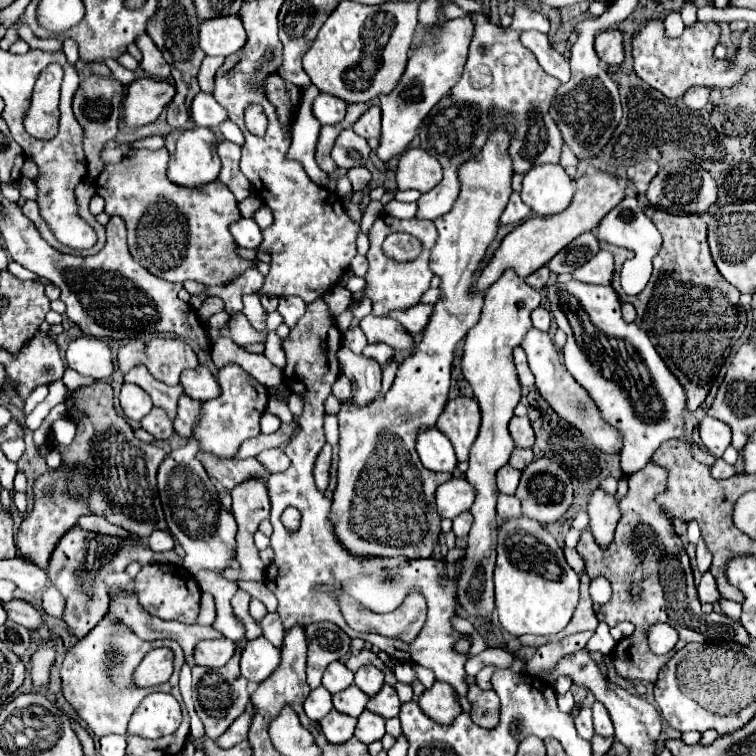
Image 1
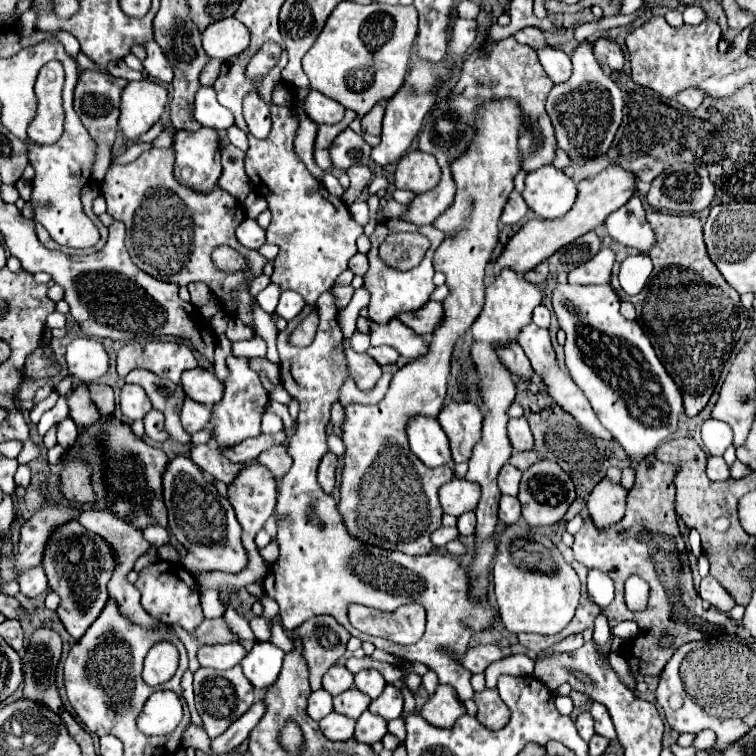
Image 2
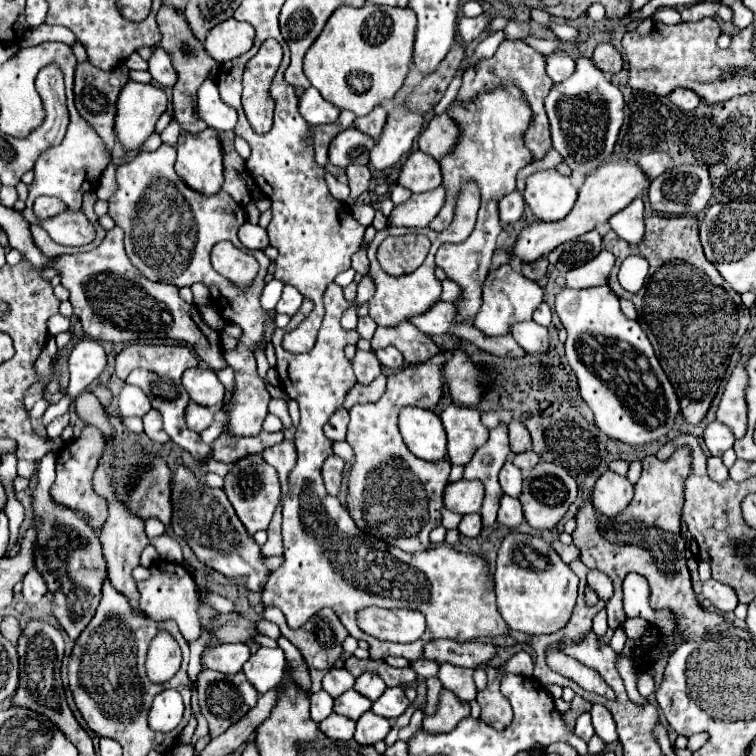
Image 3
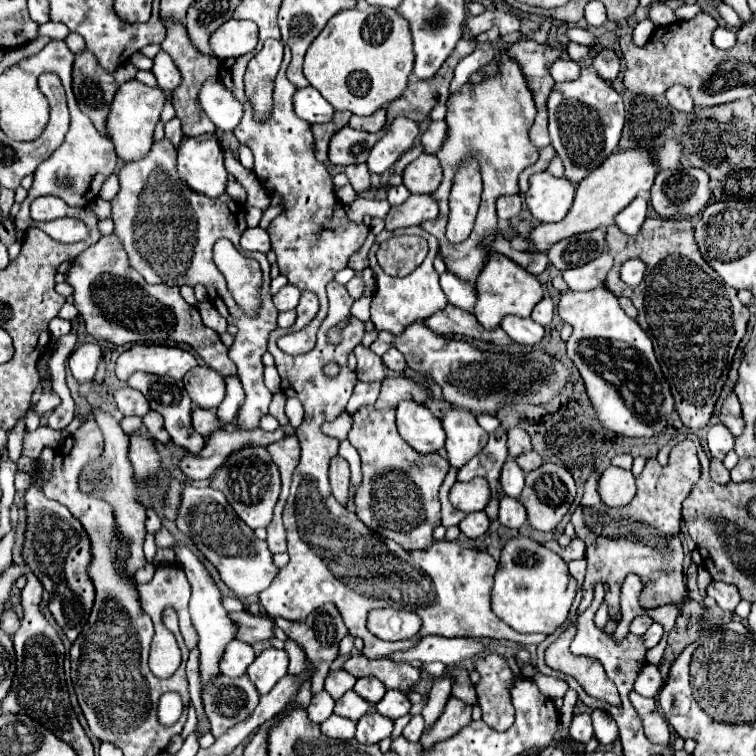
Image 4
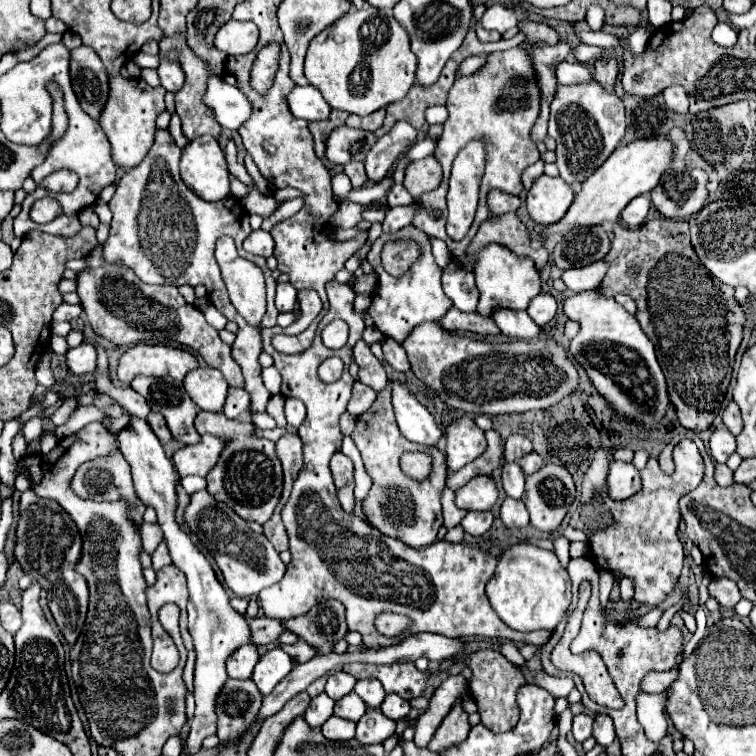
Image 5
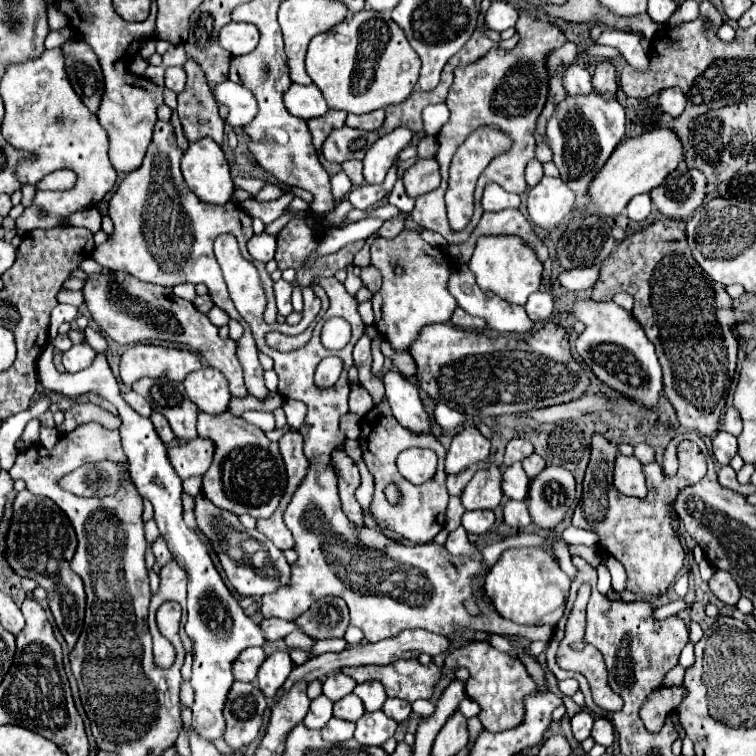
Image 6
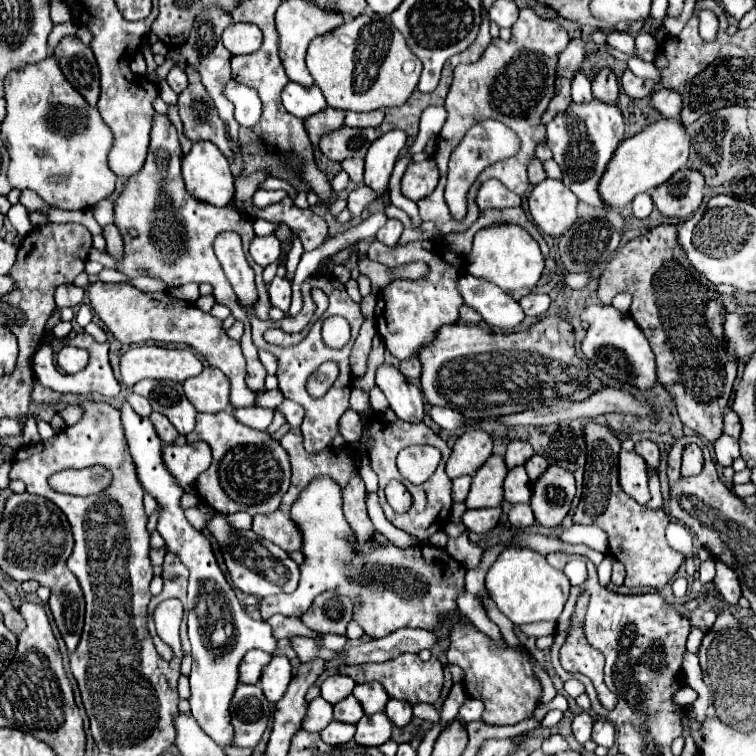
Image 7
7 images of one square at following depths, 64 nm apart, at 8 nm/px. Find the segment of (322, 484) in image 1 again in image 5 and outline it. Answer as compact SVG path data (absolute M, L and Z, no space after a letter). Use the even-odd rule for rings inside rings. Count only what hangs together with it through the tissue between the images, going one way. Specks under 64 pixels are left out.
M336 452L330 460L330 468L332 468L332 476L336 482L336 490L338 490L338 498L340 504L344 508L346 514L354 514L354 464L348 456L344 456L342 452Z

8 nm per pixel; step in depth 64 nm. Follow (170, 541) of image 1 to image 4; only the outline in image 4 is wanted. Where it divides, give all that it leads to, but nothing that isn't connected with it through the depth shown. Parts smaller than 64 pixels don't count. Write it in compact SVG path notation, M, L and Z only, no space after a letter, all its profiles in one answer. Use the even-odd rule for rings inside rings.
M146 508L146 530L148 532L158 532L162 528L160 516L154 512L154 508Z

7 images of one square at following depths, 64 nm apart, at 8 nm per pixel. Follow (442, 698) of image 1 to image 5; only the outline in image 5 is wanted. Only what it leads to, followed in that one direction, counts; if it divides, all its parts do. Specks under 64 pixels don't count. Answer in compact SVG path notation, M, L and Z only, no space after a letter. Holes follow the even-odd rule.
M456 702L450 714L440 724L440 728L436 730L432 742L428 744L428 750L440 754L452 746L458 746L468 738L468 732L470 732L468 714L464 714L464 710L460 708L460 702Z

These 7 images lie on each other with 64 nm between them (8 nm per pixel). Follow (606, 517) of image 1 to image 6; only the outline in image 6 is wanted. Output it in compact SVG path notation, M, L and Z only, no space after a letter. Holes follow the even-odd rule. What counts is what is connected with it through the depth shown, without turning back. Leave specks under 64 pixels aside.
M620 454L616 458L614 486L618 488L620 494L626 494L626 496L636 496L640 500L644 500L648 496L642 464L640 464L640 460L636 456Z

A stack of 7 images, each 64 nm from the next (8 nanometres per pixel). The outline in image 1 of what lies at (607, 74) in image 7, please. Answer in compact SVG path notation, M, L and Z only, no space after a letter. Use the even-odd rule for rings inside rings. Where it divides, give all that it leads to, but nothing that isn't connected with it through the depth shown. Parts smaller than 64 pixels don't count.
M606 30L596 36L596 54L606 66L620 66L624 60L624 48L622 48L622 34L618 30Z

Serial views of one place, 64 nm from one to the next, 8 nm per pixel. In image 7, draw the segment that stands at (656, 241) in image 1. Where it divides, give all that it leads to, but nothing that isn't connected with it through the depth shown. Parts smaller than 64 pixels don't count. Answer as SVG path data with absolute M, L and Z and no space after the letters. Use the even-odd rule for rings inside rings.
M648 192L640 194L632 200L632 216L634 218L646 218L652 212L652 208L654 208L654 202L652 202Z

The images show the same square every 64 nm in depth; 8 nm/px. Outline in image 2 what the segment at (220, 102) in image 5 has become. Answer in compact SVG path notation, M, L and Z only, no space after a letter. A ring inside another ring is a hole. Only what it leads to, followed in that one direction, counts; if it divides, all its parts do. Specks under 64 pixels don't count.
M202 86L196 92L196 104L194 104L194 116L202 126L214 128L214 130L228 130L234 126L234 114L220 106L216 100L216 90L212 86Z

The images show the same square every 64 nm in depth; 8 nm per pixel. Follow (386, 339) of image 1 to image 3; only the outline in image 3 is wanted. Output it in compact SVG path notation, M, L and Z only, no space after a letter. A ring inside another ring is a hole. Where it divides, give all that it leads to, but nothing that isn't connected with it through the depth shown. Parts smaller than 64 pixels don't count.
M412 322L400 324L400 328L376 328L374 338L371 339L371 349L380 350L388 346L398 348L410 366L442 354L438 344L428 334L420 332Z

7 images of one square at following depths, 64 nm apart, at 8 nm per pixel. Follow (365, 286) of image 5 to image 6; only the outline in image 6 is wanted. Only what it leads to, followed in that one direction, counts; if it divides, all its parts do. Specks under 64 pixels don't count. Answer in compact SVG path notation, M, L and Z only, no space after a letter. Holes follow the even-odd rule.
M364 266L362 268L362 274L360 274L360 278L362 278L362 282L368 286L368 290L374 294L374 292L378 292L380 290L380 286L382 286L382 274L380 274L380 270L376 268L376 266Z

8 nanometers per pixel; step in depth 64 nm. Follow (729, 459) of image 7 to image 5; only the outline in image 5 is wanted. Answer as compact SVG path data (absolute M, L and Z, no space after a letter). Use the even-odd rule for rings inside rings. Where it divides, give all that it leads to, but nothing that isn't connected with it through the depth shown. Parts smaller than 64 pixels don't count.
M714 430L710 438L710 452L716 462L726 462L728 456L736 450L736 438L728 430Z

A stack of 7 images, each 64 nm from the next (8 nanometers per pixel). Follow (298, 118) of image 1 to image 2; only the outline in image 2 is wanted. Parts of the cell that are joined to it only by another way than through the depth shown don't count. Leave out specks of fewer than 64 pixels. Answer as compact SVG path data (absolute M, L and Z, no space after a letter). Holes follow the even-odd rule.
M300 110L300 132L296 134L296 154L304 160L304 164L308 164L308 170L322 180L324 172L320 168L316 168L312 150L314 150L314 140L316 140L316 124L312 120L308 120L308 116L304 116L304 112Z

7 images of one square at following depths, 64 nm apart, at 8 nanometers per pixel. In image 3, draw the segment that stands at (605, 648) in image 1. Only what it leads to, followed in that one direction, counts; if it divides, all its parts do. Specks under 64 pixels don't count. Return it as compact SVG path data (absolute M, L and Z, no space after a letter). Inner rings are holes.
M603 608L593 619L592 626L595 634L598 638L602 638L607 632L609 626L607 623L607 614L605 608Z

